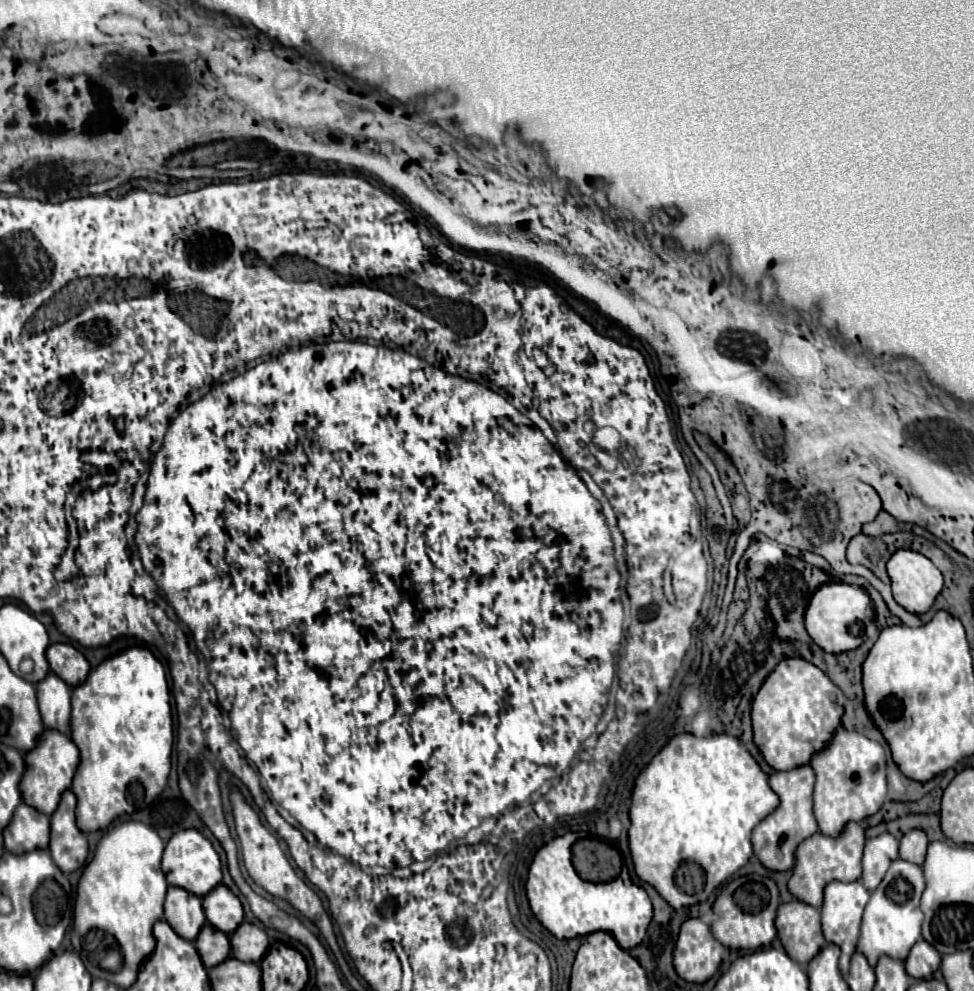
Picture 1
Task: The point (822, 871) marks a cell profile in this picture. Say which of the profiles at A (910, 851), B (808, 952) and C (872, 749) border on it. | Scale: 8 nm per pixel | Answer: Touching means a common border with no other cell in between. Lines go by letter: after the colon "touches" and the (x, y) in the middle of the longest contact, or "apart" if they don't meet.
A: apart
B: touches (806, 903)
C: touches (840, 830)

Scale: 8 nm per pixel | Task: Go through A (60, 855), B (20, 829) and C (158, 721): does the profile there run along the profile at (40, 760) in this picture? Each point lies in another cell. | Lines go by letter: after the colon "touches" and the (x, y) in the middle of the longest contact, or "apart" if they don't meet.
A: touches (58, 801)
B: touches (35, 808)
C: touches (78, 759)

